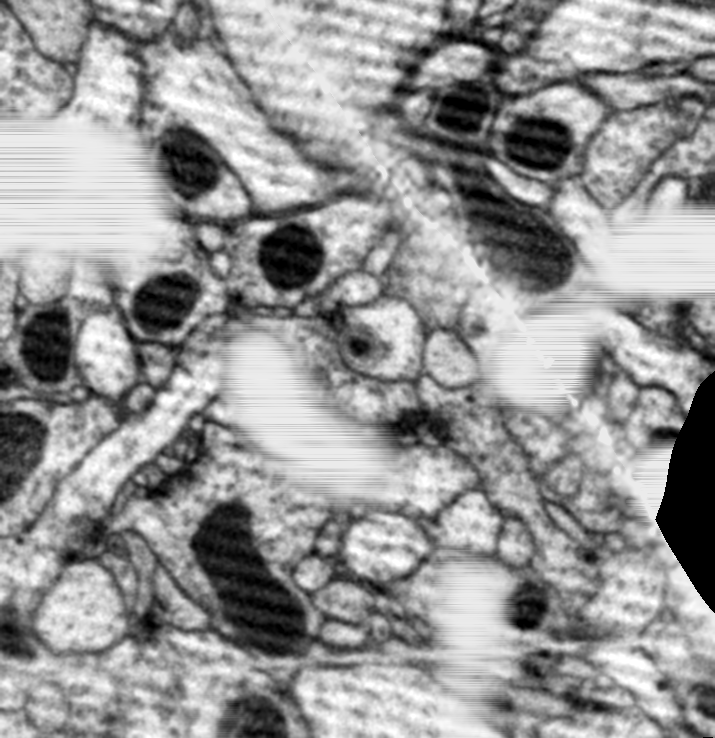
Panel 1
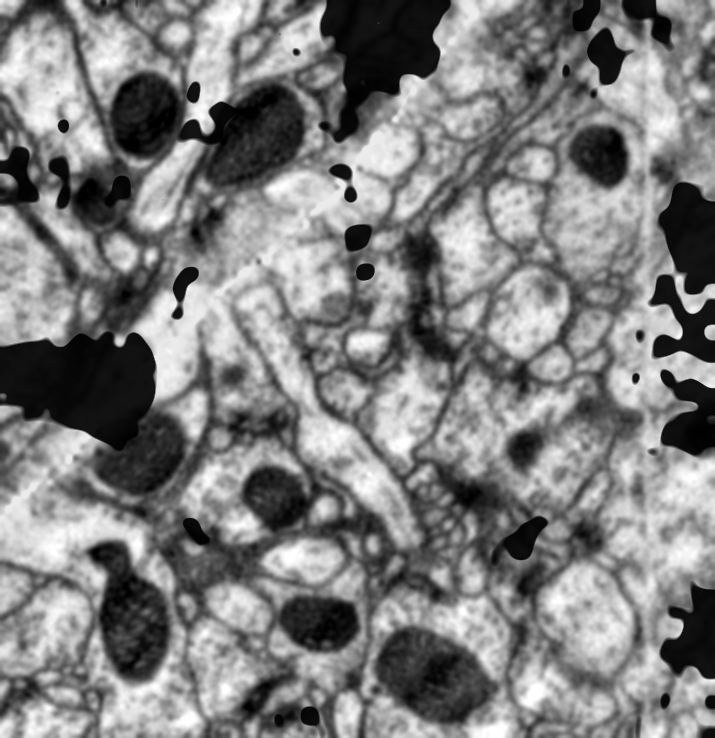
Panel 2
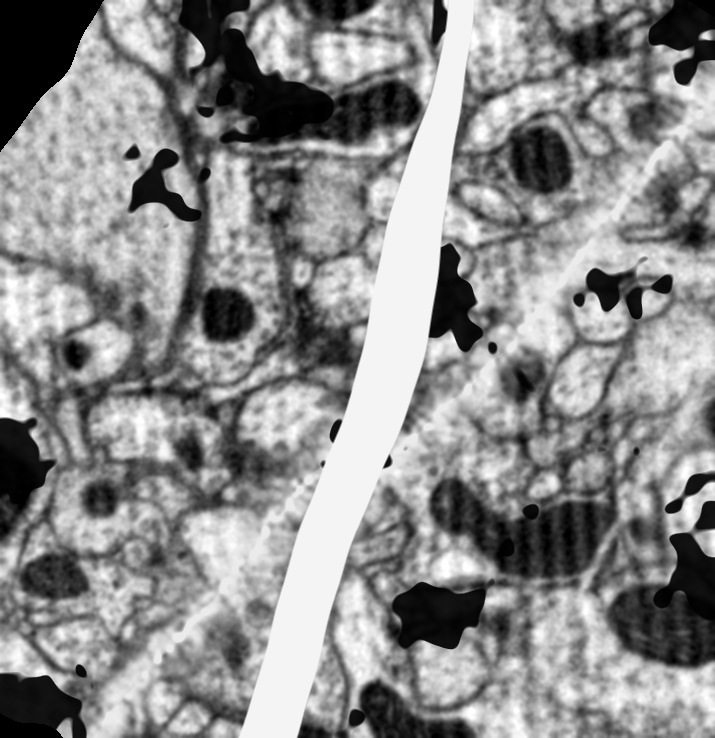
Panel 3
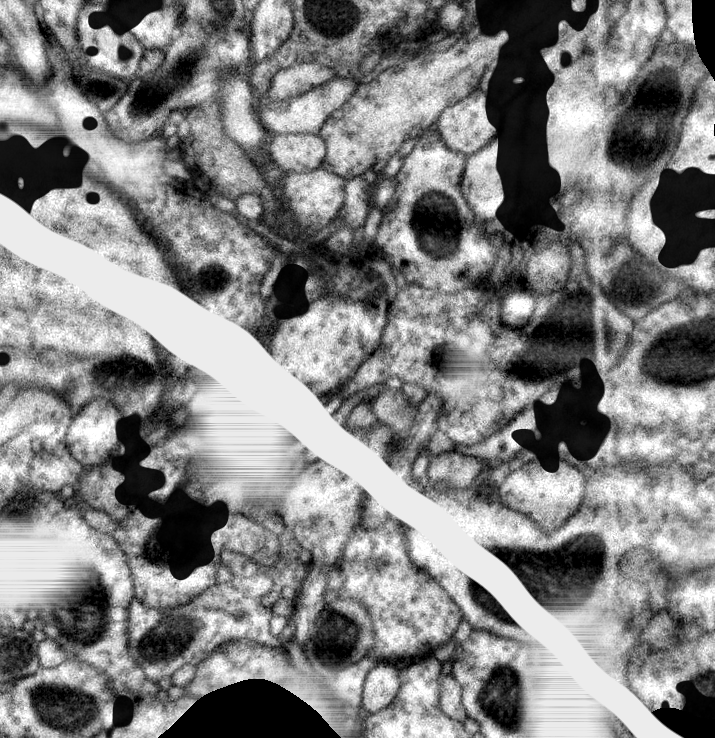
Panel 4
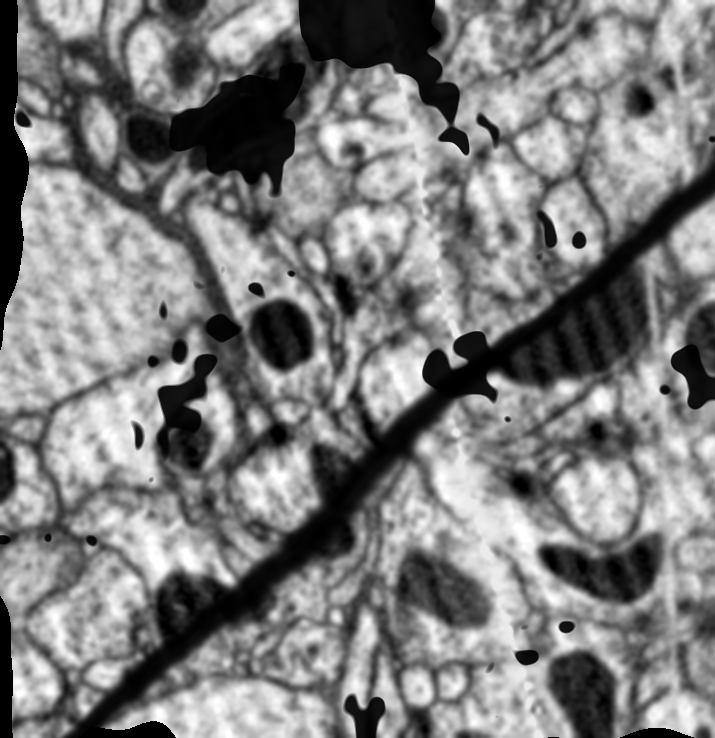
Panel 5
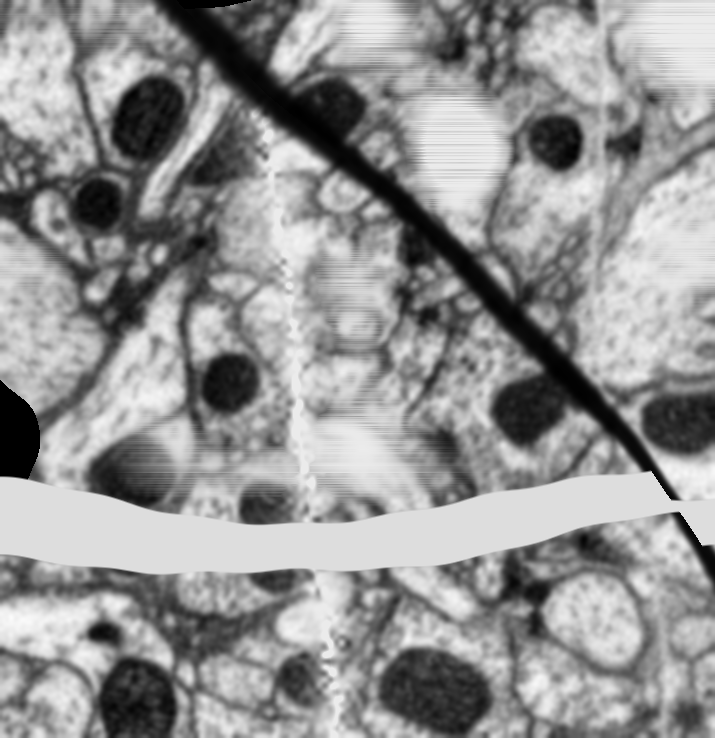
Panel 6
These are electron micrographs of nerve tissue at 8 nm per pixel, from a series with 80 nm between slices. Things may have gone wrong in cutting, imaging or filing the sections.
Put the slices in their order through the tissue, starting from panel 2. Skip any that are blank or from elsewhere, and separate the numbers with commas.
2, 6, 1, 5, 3, 4

